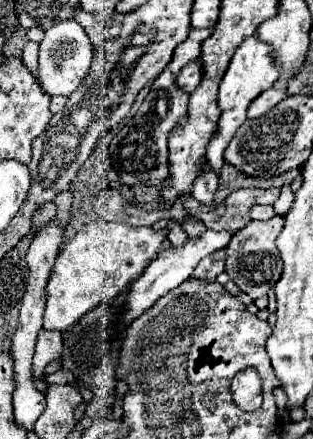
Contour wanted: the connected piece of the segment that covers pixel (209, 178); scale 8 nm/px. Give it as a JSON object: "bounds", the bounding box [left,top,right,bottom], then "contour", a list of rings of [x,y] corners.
{"bounds":[192,162,218,206],"contour":[[[204,162],[204,170],[202,174],[198,174],[198,178],[194,180],[194,186],[192,186],[192,196],[206,204],[206,206],[212,206],[214,202],[214,192],[218,188],[218,174],[212,170],[212,166],[208,166],[208,162]]]}

